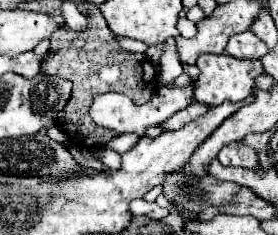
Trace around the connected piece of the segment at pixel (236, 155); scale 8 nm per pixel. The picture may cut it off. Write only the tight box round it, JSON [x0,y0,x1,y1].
[219,142,261,170]

